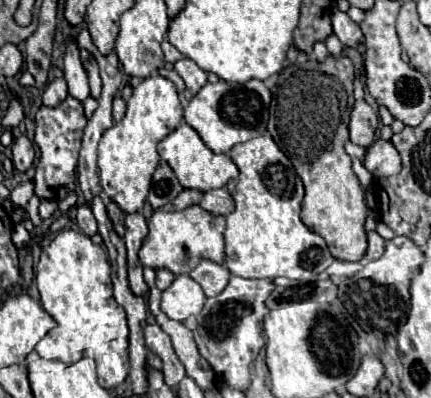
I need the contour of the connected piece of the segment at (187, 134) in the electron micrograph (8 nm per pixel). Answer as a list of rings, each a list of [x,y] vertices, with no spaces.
[[[179,124],[169,136],[165,136],[159,146],[159,156],[173,168],[177,180],[181,182],[183,188],[193,188],[193,190],[215,190],[215,188],[223,188],[231,178],[239,176],[237,166],[233,164],[233,160],[227,154],[215,154],[211,152],[203,140],[199,138],[199,134],[189,126],[189,124]]]

